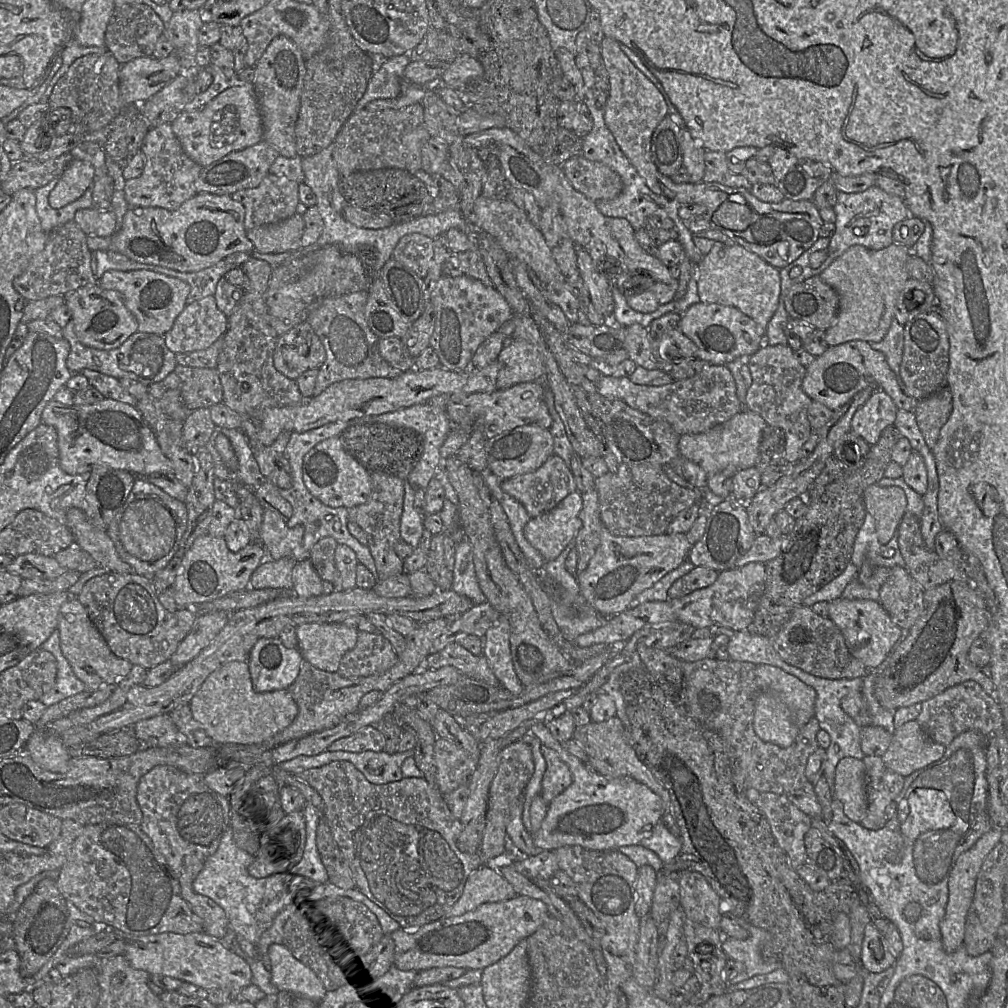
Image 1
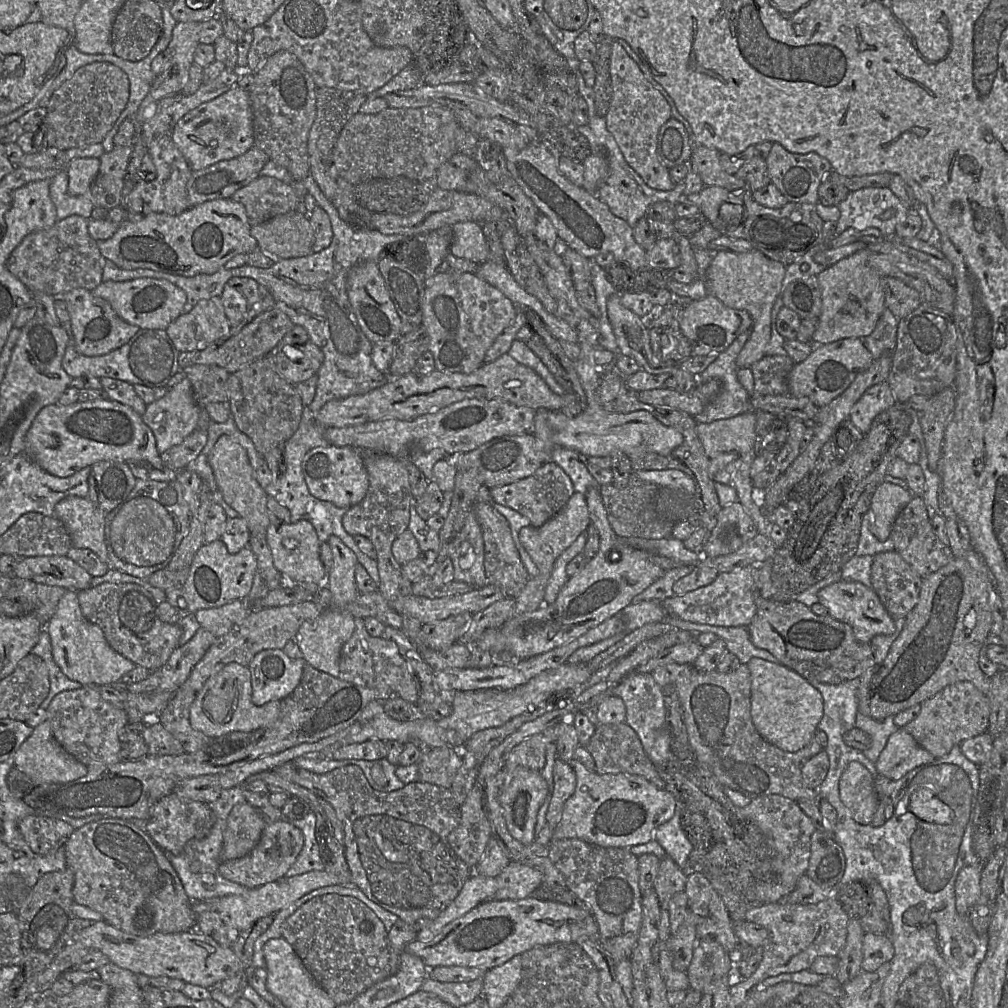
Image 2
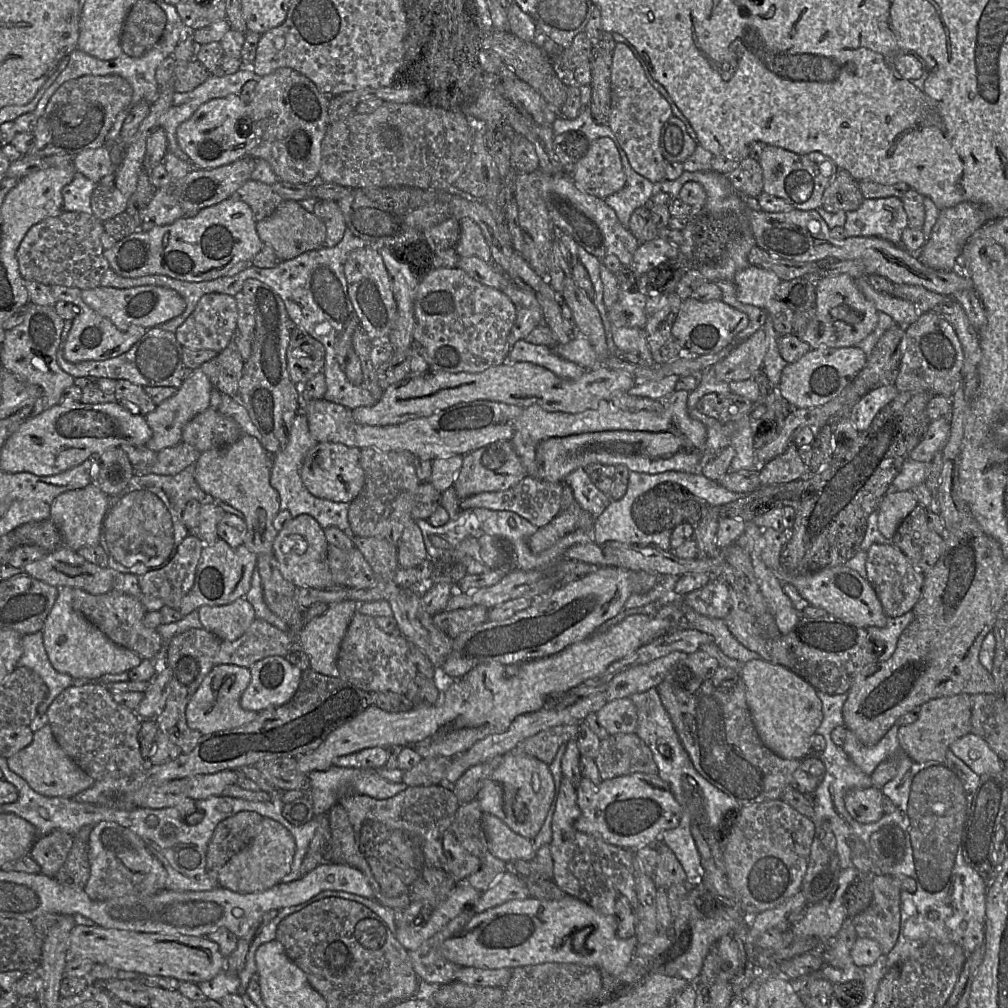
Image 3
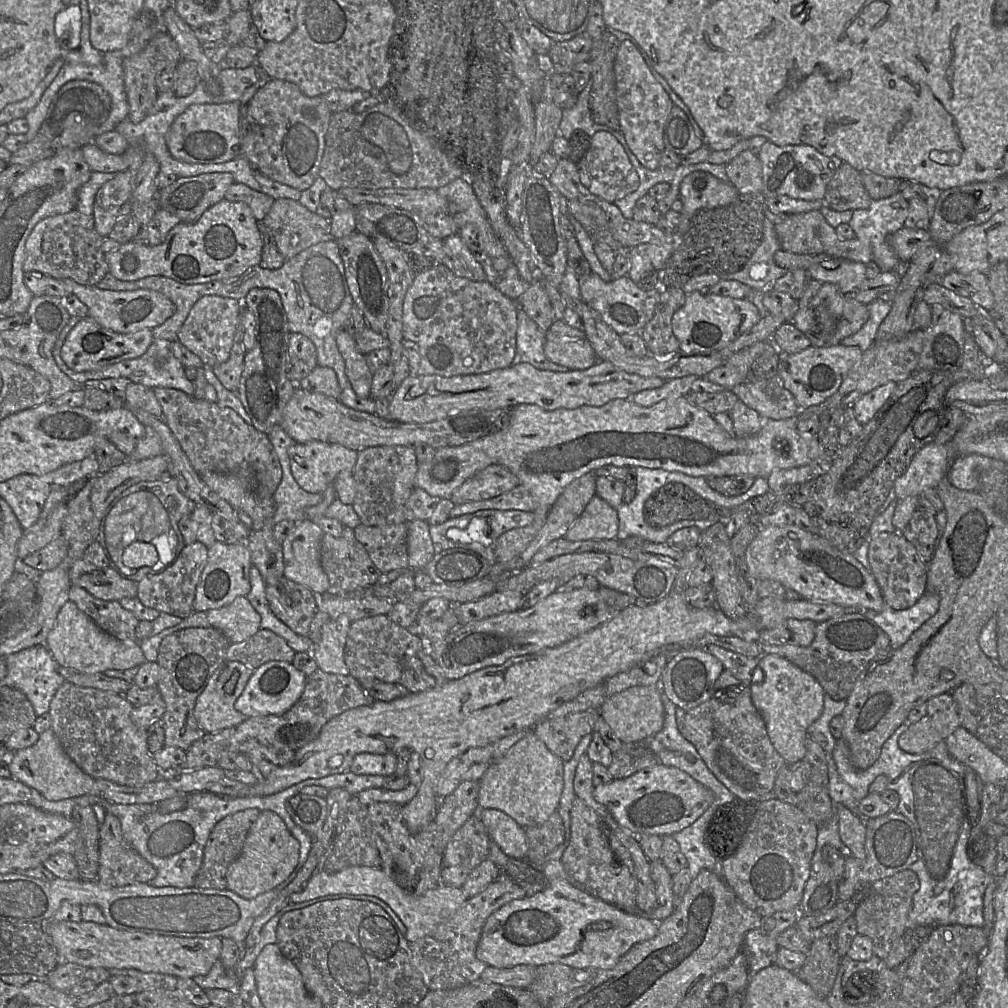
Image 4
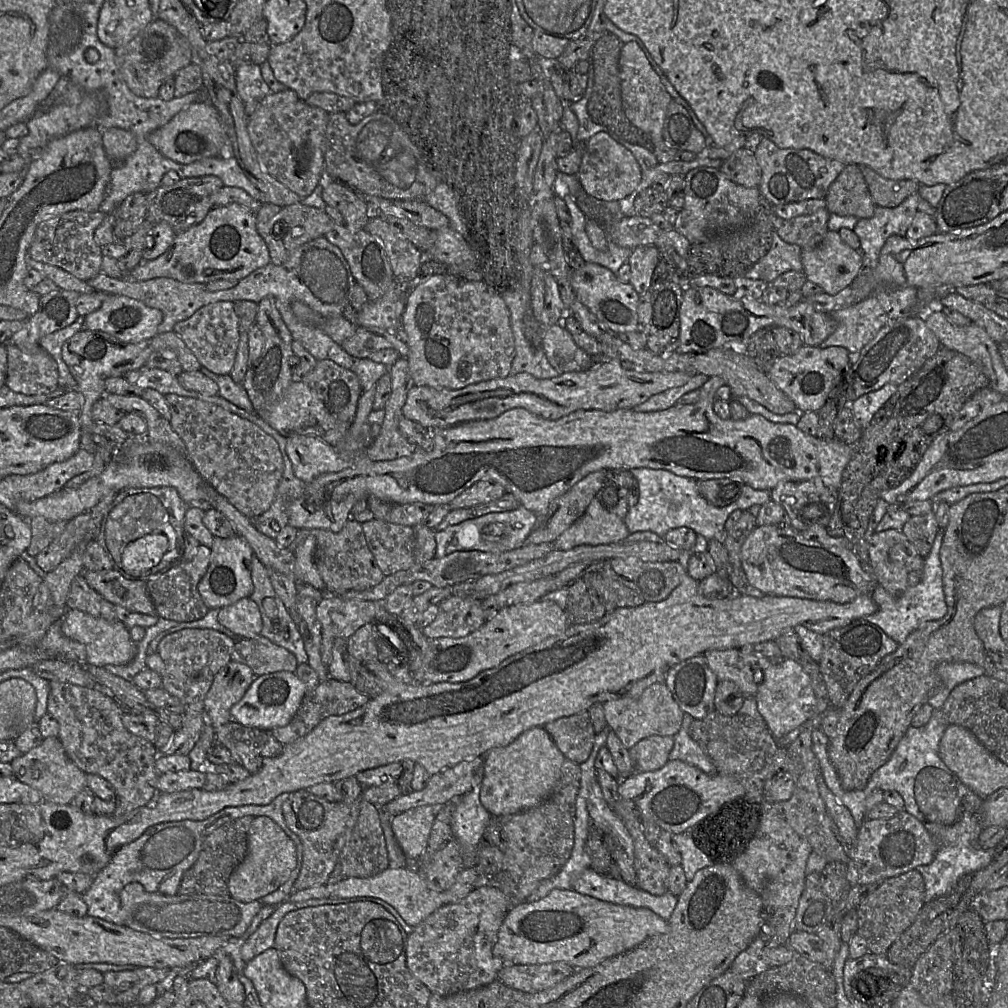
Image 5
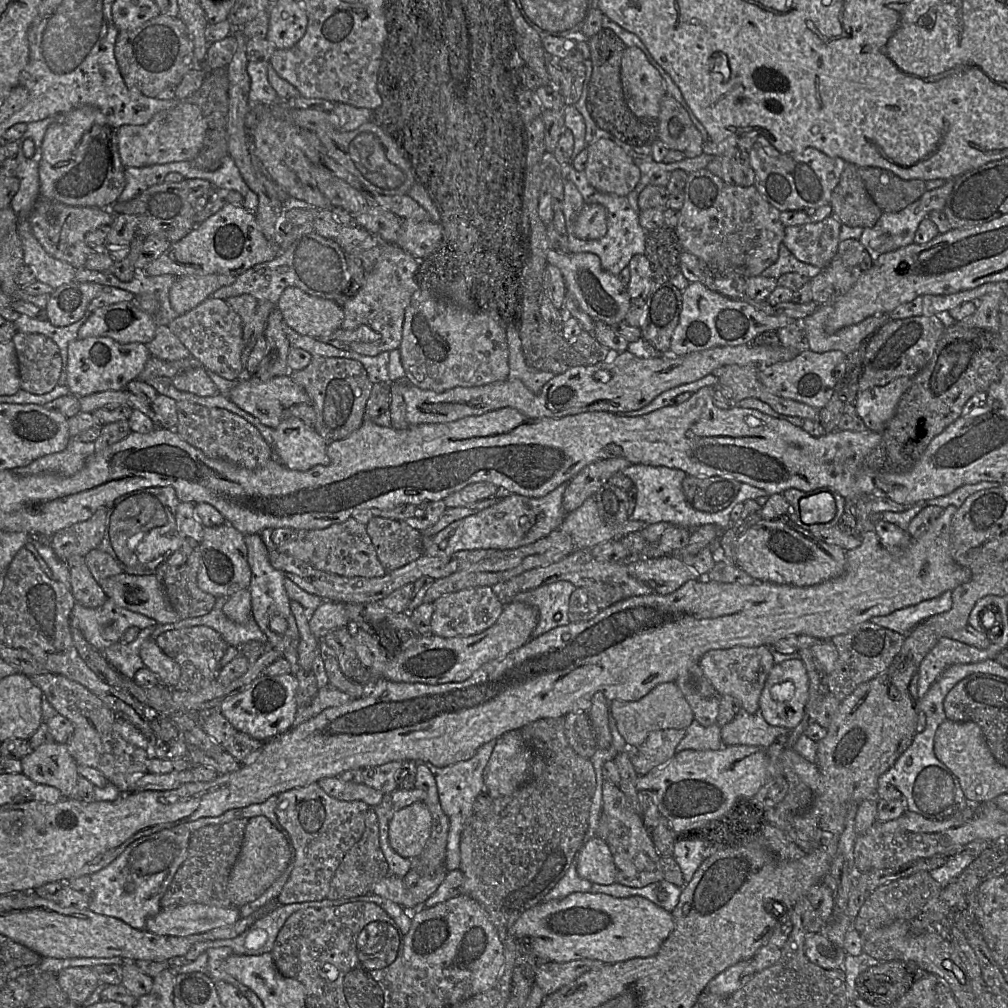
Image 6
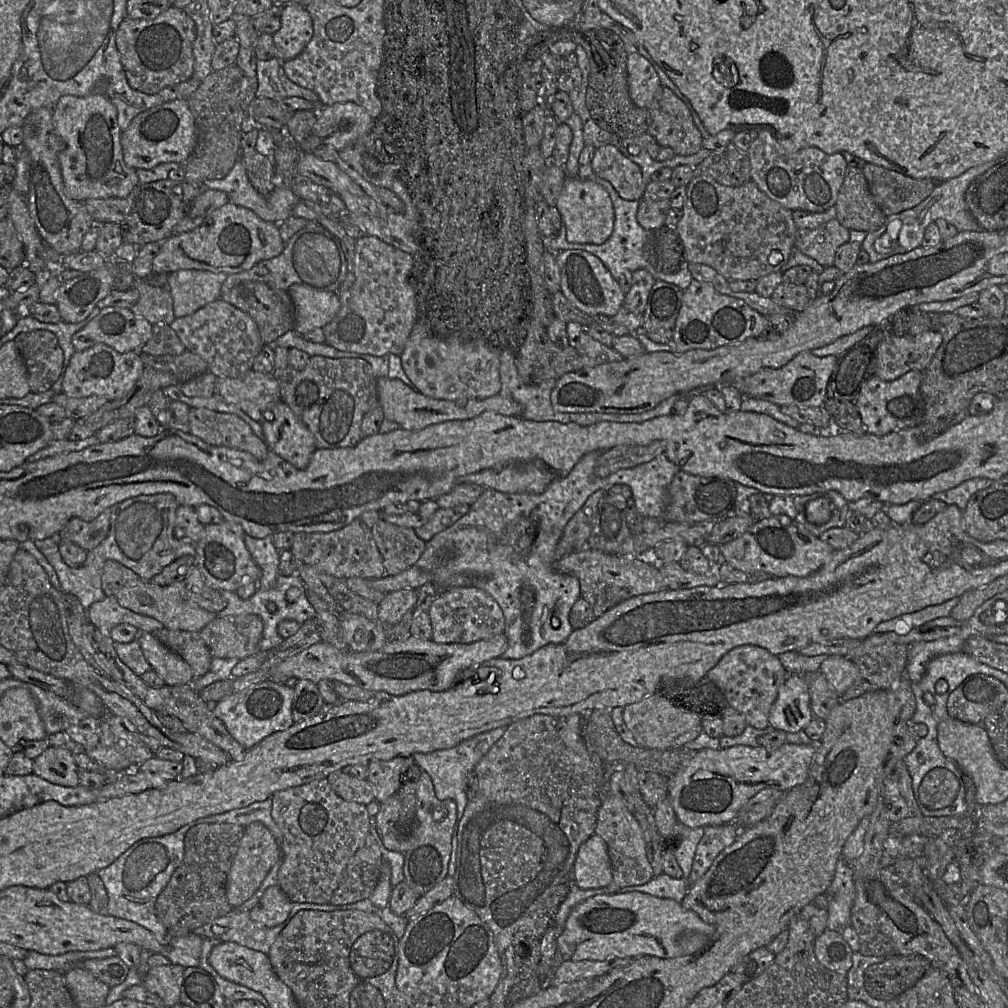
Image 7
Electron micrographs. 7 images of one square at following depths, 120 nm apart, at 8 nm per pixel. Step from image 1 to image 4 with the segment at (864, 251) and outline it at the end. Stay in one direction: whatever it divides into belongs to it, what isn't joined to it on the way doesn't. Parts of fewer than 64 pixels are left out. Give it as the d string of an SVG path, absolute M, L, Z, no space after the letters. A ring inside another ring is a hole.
M823 283L818 293L805 307L799 307L792 323L810 341L811 346L828 347L840 342L861 329L870 316L868 306L855 300L851 294L843 294L836 285Z

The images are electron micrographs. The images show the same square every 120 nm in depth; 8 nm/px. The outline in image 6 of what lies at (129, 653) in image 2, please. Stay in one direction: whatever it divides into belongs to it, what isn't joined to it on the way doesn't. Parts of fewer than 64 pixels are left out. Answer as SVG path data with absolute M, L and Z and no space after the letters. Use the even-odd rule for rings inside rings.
M74 555L66 560L70 573L70 591L84 607L96 608L104 604L107 596L86 565L85 557Z

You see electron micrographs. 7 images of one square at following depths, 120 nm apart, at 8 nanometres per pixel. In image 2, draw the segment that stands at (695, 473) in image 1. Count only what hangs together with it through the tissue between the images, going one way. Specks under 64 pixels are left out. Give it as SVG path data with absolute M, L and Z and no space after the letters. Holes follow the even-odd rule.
M750 411L728 419L698 423L696 433L710 459L723 452L743 455L753 450L755 425L756 414Z

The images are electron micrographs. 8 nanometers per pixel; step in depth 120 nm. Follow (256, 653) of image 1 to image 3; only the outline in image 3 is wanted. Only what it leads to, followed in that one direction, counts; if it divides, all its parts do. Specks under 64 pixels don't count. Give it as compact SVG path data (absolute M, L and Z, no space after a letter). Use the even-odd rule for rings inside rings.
M283 656L263 658L249 670L251 681L241 695L240 705L245 710L258 713L290 701L302 676L302 670Z

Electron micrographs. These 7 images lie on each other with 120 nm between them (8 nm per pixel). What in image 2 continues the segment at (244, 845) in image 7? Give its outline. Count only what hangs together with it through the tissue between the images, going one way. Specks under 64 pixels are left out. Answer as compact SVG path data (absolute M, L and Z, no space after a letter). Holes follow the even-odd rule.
M278 820L264 827L261 838L255 848L246 856L221 862L219 874L232 882L249 889L260 887L285 876L296 861L304 845L304 836L300 829L287 820Z

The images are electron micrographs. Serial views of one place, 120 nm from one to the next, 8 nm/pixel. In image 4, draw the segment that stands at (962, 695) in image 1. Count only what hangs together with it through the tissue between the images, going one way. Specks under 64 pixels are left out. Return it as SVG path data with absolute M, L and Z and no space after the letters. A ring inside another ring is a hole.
M944 693L927 701L926 714L916 723L910 724L898 738L901 750L909 754L921 754L934 748L961 726L959 715L951 693Z

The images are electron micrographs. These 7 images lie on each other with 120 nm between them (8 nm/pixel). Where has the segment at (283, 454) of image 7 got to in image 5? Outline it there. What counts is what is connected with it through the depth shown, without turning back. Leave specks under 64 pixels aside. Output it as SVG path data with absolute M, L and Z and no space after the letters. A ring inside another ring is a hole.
M314 436L287 437L286 453L294 475L305 484L321 474L338 472L348 466L335 447Z

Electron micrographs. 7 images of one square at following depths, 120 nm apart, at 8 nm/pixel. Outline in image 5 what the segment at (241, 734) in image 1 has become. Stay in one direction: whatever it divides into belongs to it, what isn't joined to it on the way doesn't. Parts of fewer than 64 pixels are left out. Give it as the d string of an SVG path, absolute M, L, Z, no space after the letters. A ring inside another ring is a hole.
M230 660L214 677L204 698L204 712L213 728L232 720L230 709L246 693L256 676L246 664Z

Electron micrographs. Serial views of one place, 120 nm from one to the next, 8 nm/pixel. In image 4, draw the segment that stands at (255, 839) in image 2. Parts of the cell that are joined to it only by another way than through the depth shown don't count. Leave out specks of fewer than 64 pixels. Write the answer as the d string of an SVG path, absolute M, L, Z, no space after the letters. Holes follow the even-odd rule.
M247 809L226 816L214 826L204 847L203 861L195 877L194 887L201 889L227 889L227 870L240 856L248 832L259 815L260 811L258 809Z

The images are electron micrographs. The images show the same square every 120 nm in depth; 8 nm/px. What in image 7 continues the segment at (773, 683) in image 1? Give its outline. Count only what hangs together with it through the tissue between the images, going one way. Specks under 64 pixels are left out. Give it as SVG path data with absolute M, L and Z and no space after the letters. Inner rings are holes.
M789 674L770 710L770 726L775 730L796 733L804 730L813 718L807 681L803 675Z

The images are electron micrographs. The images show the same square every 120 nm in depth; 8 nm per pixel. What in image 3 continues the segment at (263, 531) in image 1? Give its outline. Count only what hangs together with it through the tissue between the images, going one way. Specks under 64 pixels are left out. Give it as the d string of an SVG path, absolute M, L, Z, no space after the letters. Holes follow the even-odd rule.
M301 514L293 518L277 533L273 542L273 555L283 577L296 587L326 588L332 584L328 565L328 542L325 531L310 515Z

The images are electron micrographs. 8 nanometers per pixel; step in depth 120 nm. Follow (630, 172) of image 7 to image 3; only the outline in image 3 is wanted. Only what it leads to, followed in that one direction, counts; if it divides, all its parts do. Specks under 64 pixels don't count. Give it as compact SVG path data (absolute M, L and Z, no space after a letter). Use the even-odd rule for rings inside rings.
M609 137L590 142L586 154L575 161L570 177L579 190L603 200L626 182L620 154Z

